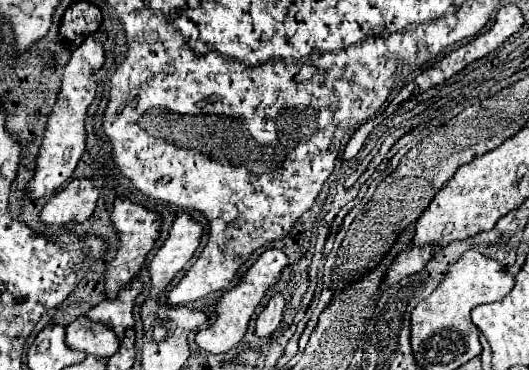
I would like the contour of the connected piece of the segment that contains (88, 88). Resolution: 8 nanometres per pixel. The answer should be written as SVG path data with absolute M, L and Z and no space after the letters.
M87 37L83 41L83 45L73 51L71 59L67 61L63 75L61 75L61 89L57 93L57 101L51 109L51 115L47 117L47 125L45 125L45 133L43 133L43 143L39 147L37 153L37 167L35 167L35 175L29 179L27 187L25 187L25 195L35 201L41 199L45 195L53 195L75 171L77 161L81 159L83 151L85 151L85 115L87 115L87 107L91 105L93 97L95 97L95 77L93 73L103 65L103 47L101 43L97 43L95 39Z

